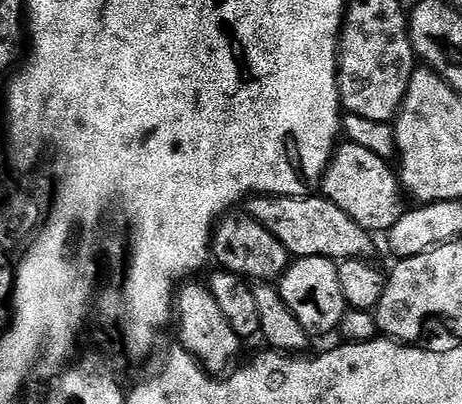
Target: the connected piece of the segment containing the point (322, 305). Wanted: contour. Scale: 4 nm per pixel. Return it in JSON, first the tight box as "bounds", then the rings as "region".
{"bounds":[277,257,349,336],"region":[[[321,257],[296,258],[287,268],[283,278],[277,283],[279,295],[289,305],[293,317],[301,321],[308,336],[327,335],[338,332],[339,322],[349,309],[345,301],[345,293],[341,293],[341,277],[339,263],[333,259]]]}

